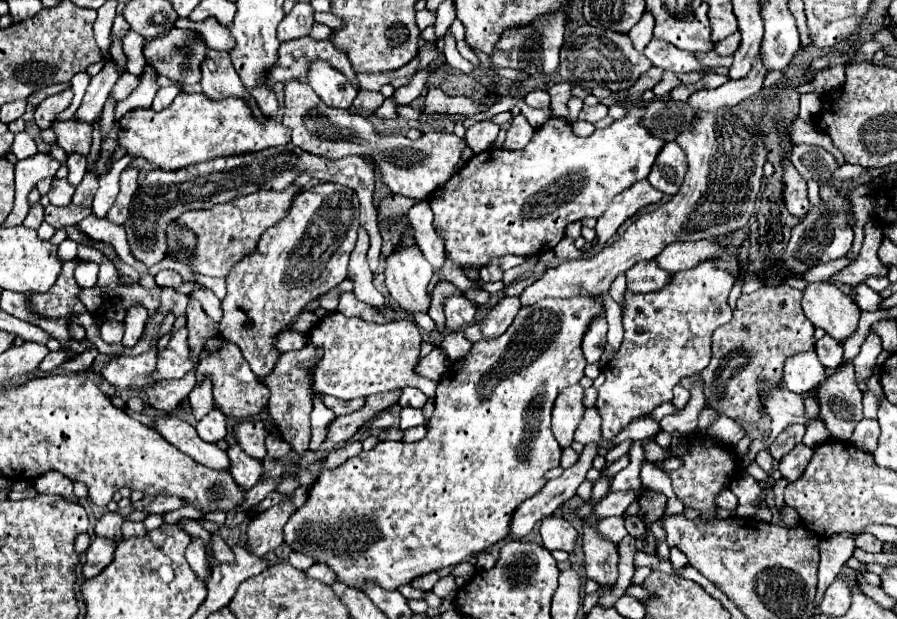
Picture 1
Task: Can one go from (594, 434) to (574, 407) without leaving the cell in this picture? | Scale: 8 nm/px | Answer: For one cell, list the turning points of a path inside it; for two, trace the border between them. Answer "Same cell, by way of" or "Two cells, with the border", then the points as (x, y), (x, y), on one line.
Two cells, with the border (573, 441), (576, 428), (579, 428), (580, 422), (583, 420), (584, 414), (587, 412), (587, 409)

